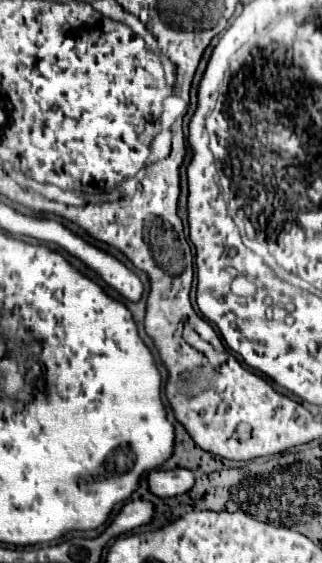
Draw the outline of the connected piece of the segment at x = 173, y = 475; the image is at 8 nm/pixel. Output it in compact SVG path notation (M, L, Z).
M188 469L172 471L150 471L146 477L148 491L156 497L176 497L186 493L194 485L194 475Z

